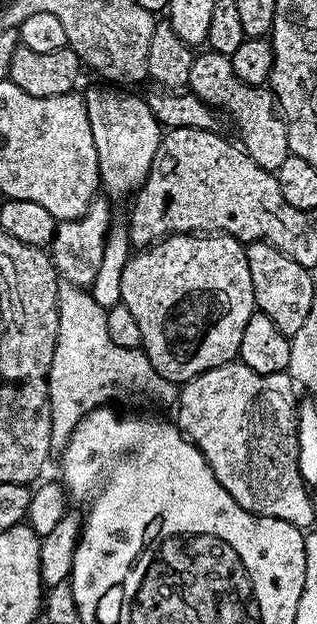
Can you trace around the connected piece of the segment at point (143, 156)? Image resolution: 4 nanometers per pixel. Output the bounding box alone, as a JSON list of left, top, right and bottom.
[84,86,162,196]

